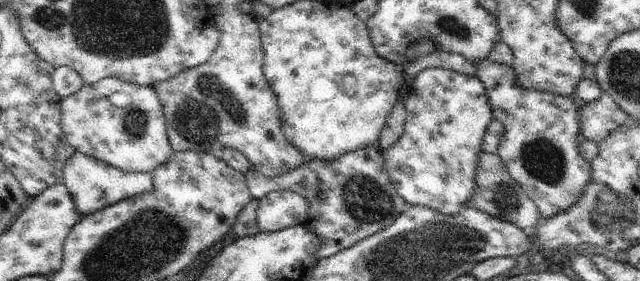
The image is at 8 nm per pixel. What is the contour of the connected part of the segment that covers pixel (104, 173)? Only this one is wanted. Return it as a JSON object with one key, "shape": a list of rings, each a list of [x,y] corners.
{"shape":[[[80,152],[73,153],[67,159],[63,169],[63,184],[67,187],[80,217],[107,209],[123,199],[133,199],[137,195],[151,193],[154,185],[152,175],[149,173],[121,171],[121,169]]]}

